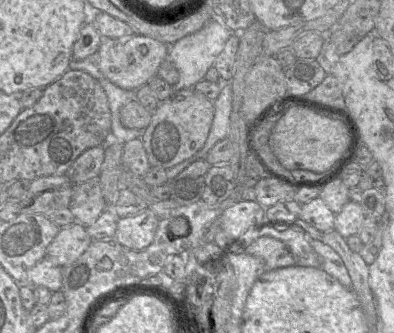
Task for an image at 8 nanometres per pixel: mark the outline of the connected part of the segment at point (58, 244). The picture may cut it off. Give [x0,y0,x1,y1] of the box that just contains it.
[46,222,92,267]

